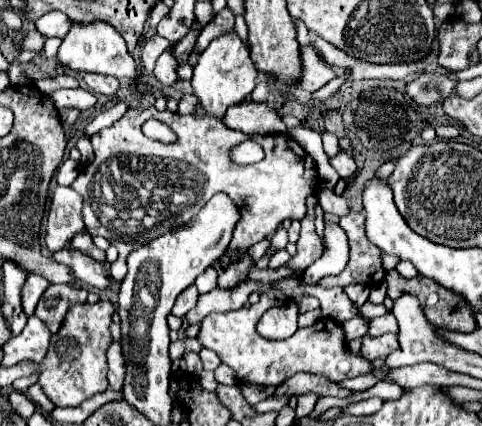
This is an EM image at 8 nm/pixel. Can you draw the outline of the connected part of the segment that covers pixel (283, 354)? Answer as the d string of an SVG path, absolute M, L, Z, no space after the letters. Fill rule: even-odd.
M272 287L266 293L260 293L260 301L252 305L250 309L238 309L224 315L208 315L202 319L202 327L198 333L198 341L202 347L214 351L222 363L232 367L238 375L238 381L242 383L254 383L254 385L280 385L298 371L324 375L332 381L342 381L348 377L358 377L372 373L374 365L362 357L354 357L344 349L342 341L342 329L340 325L331 320L326 325L321 325L324 319L310 327L298 328L296 333L285 340L268 340L256 333L256 323L262 317L262 313L276 303L286 303L288 297L278 289Z

